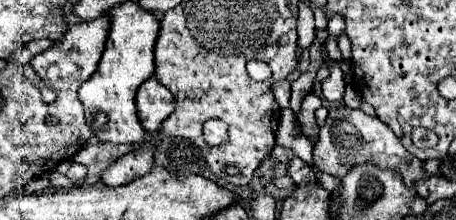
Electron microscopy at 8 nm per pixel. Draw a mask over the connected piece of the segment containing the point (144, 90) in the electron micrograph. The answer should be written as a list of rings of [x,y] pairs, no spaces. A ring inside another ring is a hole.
[[[152,76],[138,88],[136,108],[142,128],[146,132],[156,132],[160,130],[160,124],[166,120],[166,116],[170,116],[174,110],[174,96]]]

